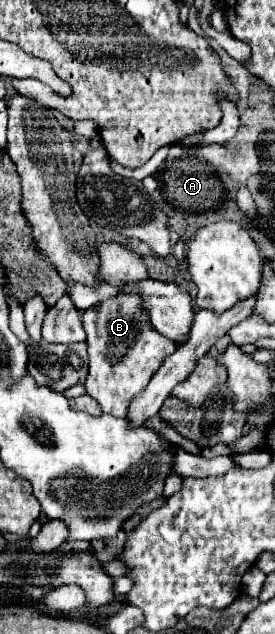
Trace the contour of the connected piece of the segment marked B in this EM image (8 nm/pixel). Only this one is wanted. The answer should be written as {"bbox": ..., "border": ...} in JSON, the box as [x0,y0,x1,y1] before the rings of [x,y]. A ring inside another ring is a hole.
{"bbox":[81,291,177,417],"border":[[[121,291],[119,295],[83,311],[81,319],[89,347],[87,393],[101,405],[103,413],[127,417],[129,403],[149,385],[157,367],[177,349],[177,345],[153,329],[149,311],[143,307],[143,297],[133,291]]]}

